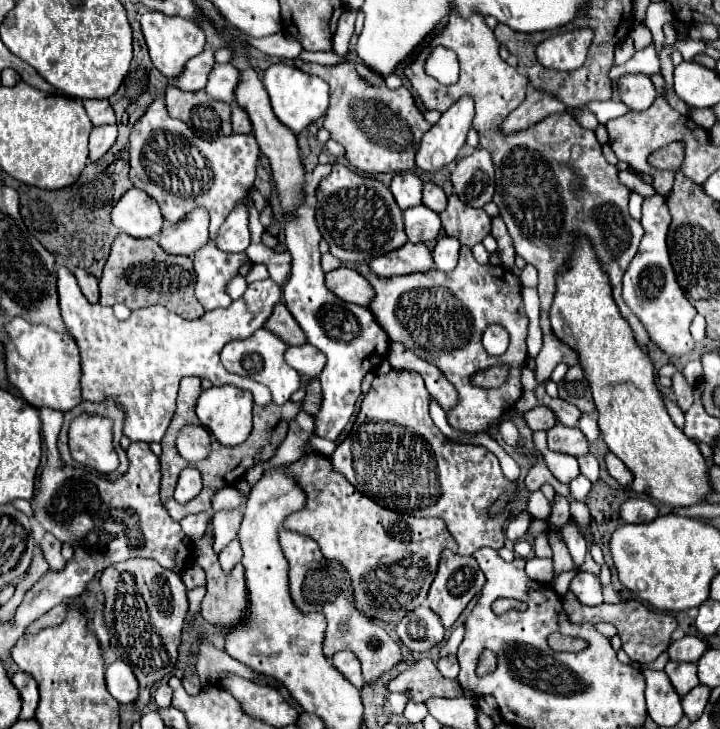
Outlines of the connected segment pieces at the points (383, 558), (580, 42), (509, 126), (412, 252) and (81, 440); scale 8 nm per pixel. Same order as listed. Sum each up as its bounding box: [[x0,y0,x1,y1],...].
[[283,452,457,624],[535,28,593,72],[499,90,567,134],[369,242,433,276],[68,412,119,474]]

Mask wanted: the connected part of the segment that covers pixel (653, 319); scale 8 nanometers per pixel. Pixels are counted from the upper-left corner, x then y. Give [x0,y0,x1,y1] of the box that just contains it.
[623,194,697,356]

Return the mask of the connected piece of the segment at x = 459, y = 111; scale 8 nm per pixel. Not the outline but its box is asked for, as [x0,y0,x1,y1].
[417,96,475,172]

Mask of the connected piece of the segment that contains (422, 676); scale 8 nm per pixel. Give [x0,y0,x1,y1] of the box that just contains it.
[387,658,463,702]

